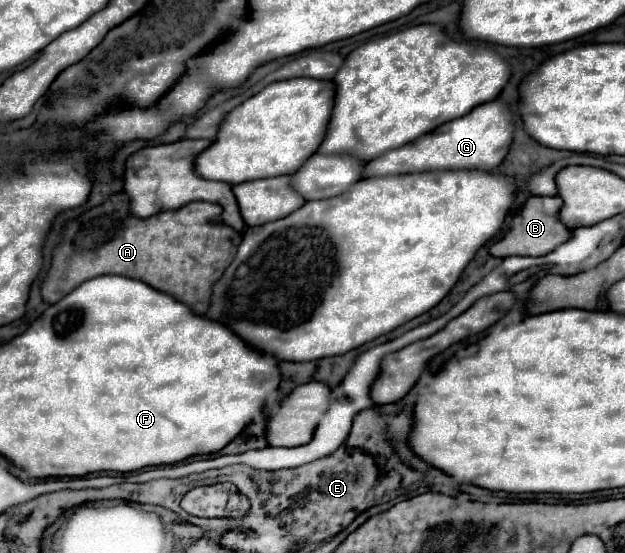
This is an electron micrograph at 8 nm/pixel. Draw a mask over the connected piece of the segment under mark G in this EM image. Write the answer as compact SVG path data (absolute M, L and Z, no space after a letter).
M500 100L480 104L470 114L438 126L434 132L420 136L418 140L390 150L364 166L362 178L394 176L394 174L416 174L432 170L482 170L492 172L504 160L512 142L512 120L508 108Z

